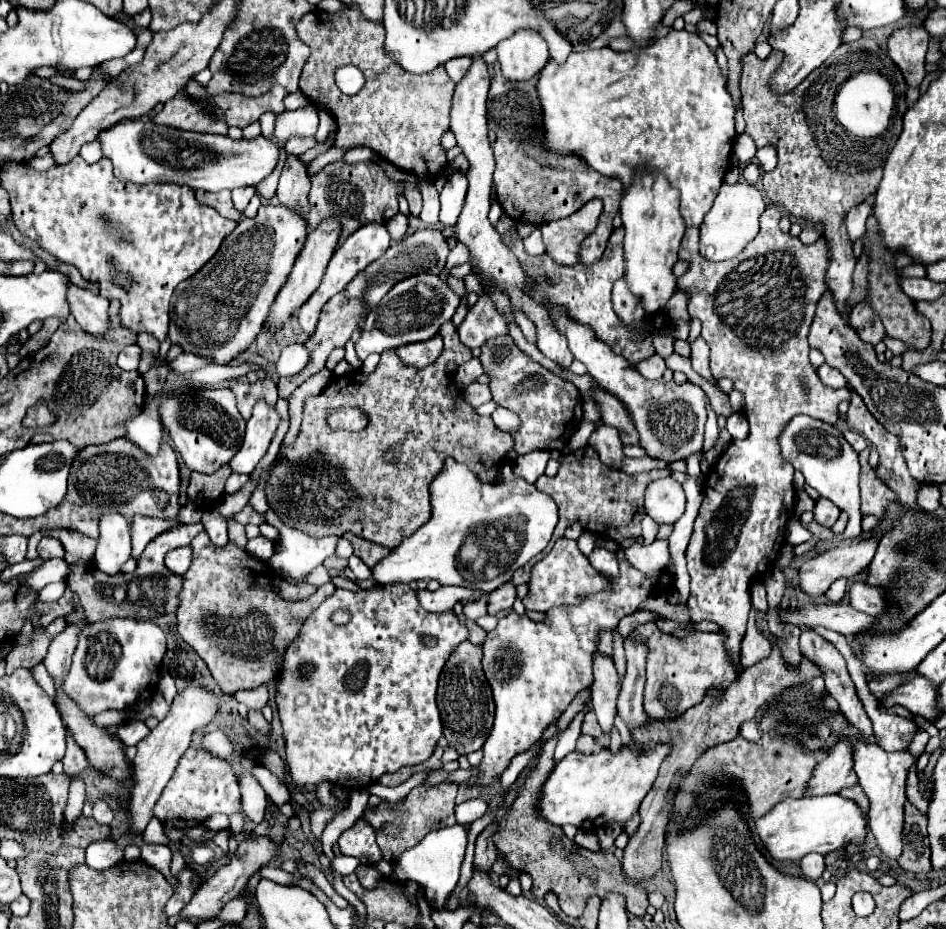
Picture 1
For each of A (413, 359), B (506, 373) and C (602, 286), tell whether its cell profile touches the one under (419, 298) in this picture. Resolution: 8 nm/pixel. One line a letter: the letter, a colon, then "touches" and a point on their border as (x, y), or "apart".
A: touches (417, 341)
B: apart
C: apart

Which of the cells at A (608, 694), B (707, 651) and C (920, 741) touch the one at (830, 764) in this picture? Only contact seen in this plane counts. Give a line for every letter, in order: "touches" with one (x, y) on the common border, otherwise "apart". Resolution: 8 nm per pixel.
A: apart
B: apart
C: apart

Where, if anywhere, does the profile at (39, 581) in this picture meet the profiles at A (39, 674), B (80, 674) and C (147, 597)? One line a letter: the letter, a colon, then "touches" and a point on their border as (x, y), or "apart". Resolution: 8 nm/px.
A: apart
B: apart
C: touches (68, 568)

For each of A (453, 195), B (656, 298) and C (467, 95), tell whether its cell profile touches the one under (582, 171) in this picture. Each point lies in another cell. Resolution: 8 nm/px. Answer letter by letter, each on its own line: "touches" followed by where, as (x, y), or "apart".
A: apart
B: touches (620, 200)
C: touches (487, 97)

